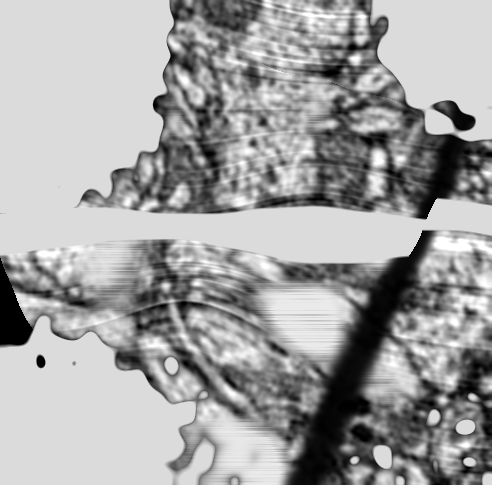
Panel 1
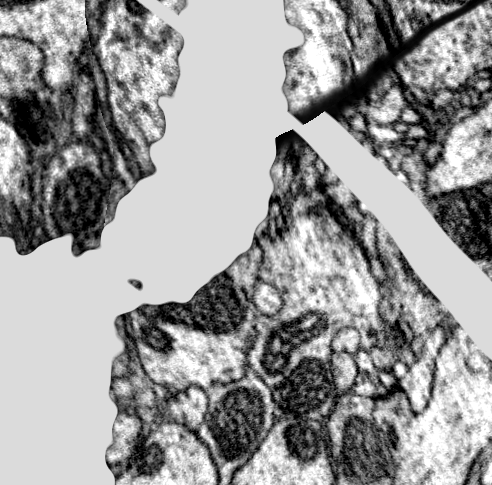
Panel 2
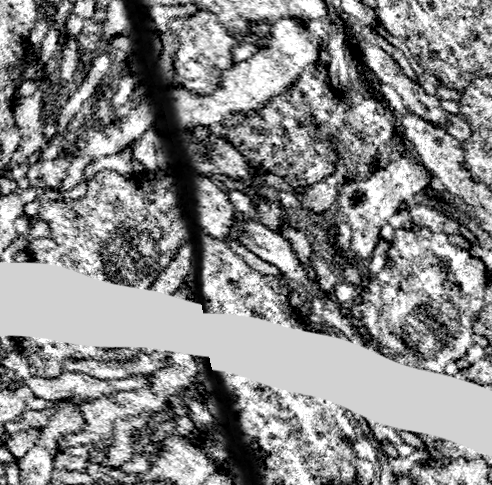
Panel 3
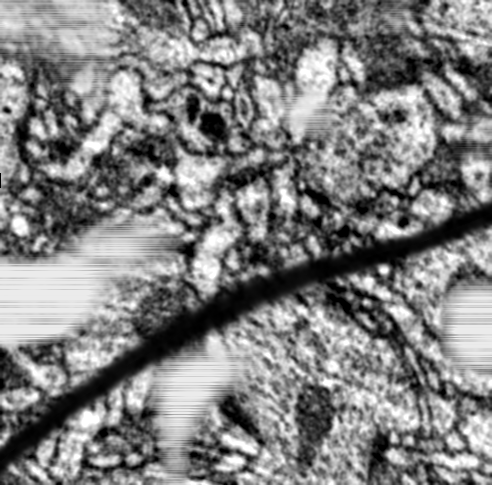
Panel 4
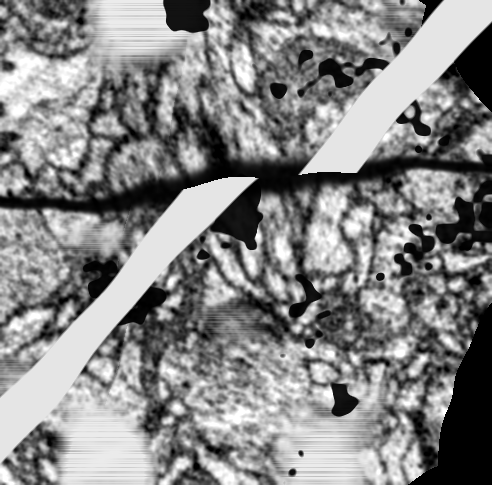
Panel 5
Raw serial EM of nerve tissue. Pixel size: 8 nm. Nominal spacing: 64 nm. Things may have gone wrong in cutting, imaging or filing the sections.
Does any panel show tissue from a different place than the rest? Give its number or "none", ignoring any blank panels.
2

